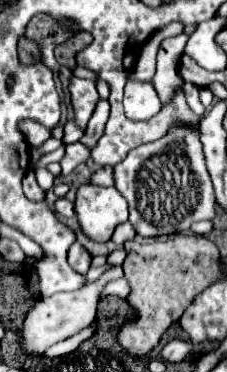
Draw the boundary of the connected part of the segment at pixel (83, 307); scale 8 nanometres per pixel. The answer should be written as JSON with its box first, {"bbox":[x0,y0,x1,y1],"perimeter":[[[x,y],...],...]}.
{"bbox":[21,266,123,354],"perimeter":[[[115,266],[115,268],[107,270],[99,280],[95,280],[95,282],[87,284],[83,290],[79,290],[79,294],[76,294],[76,292],[60,292],[49,296],[49,298],[41,298],[25,316],[21,350],[25,354],[43,354],[57,340],[65,340],[65,338],[77,334],[87,324],[93,324],[95,322],[95,314],[97,314],[97,300],[99,300],[101,288],[109,280],[115,280],[115,278],[121,278],[121,276],[123,276],[123,268]]]}

